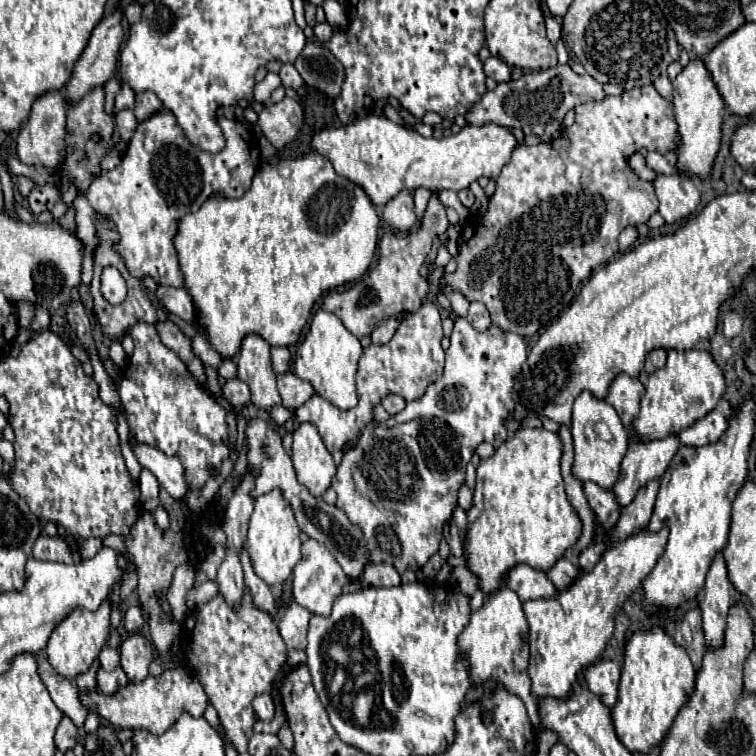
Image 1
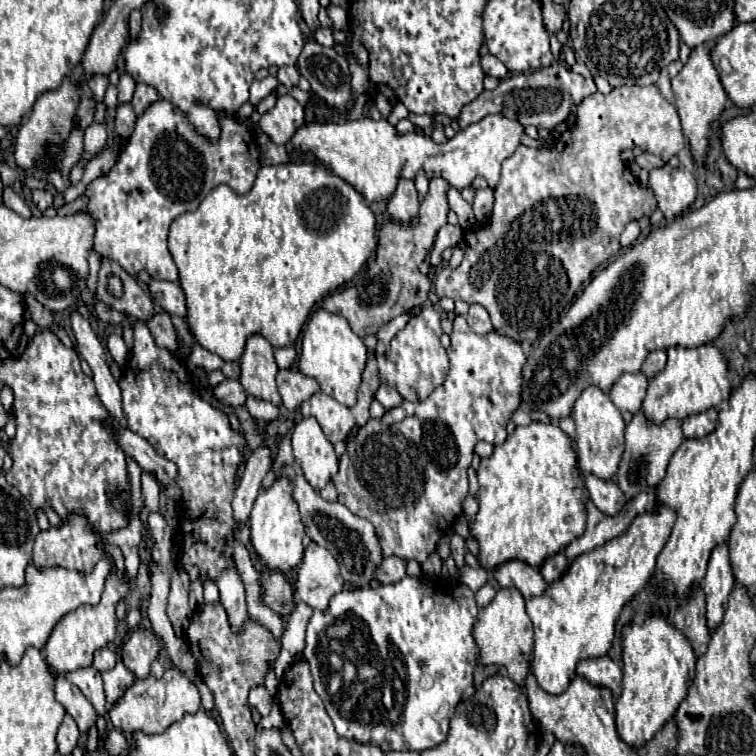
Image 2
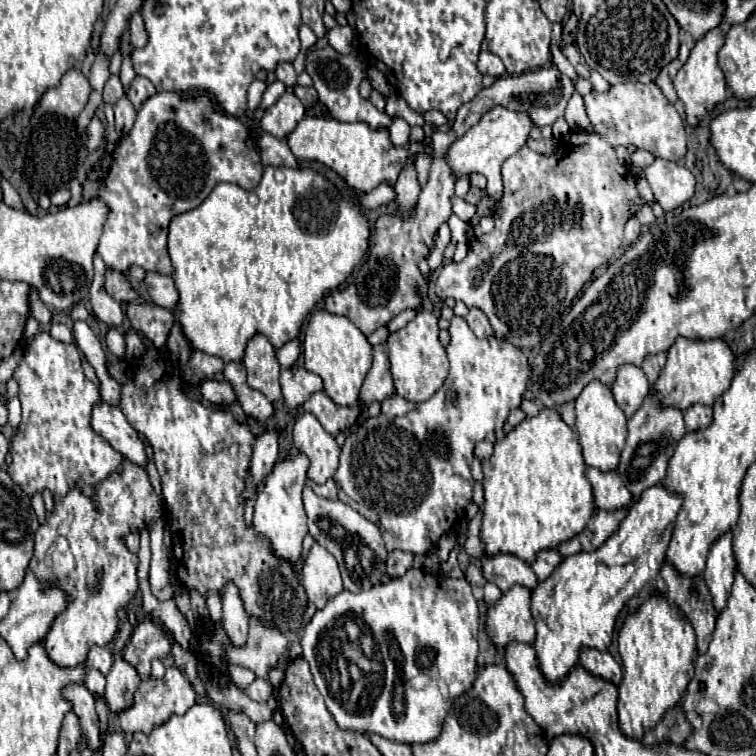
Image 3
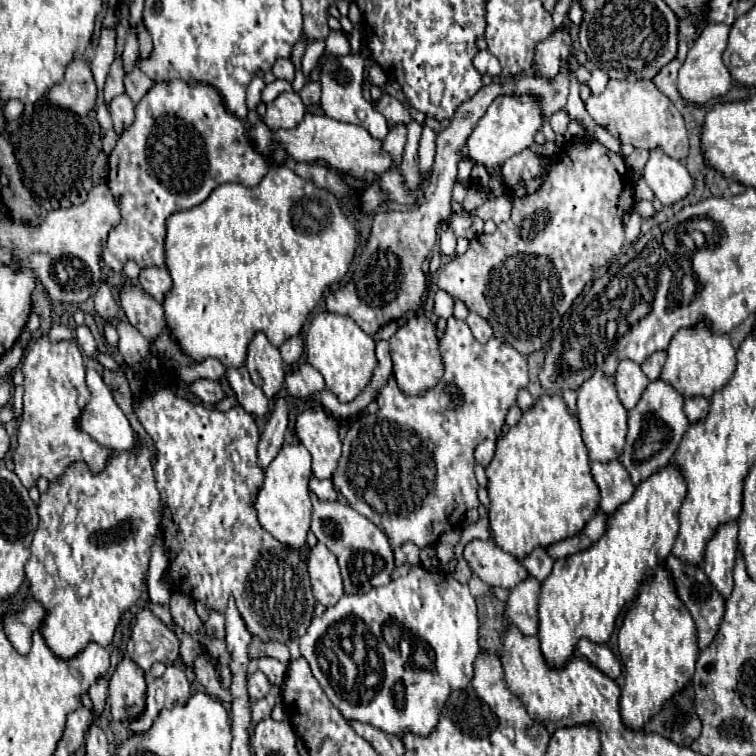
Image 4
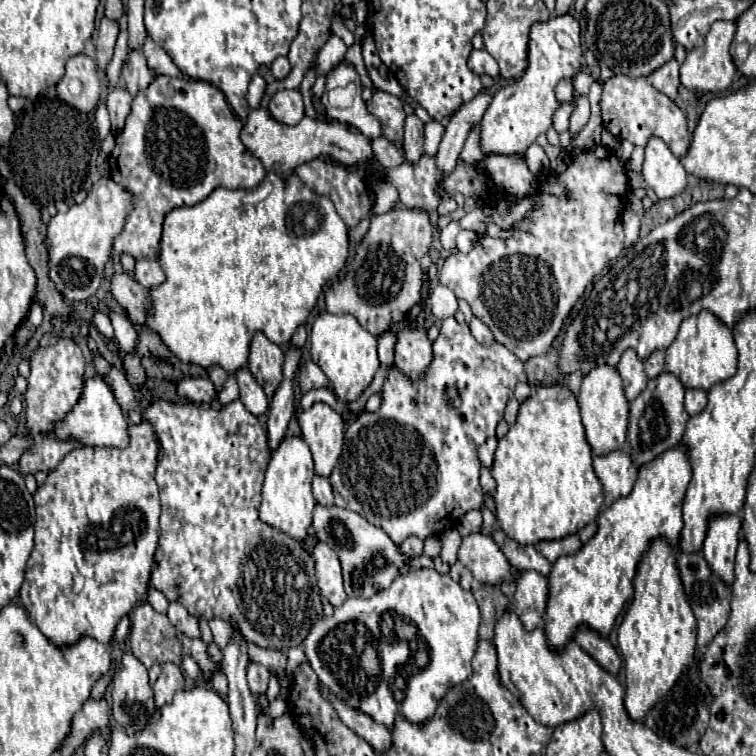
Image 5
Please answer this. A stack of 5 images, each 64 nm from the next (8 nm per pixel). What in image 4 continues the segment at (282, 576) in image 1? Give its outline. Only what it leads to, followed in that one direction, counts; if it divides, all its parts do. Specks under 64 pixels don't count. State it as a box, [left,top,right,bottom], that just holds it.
[256,444,312,550]

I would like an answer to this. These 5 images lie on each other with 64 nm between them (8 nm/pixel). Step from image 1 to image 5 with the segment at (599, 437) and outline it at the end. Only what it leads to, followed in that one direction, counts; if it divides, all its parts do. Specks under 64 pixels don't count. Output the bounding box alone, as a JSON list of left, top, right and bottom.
[578,364,628,454]

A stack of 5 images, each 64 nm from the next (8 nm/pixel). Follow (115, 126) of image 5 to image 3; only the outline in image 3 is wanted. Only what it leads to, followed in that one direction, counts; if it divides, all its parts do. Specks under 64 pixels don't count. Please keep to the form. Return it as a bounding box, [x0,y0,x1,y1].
[114,96,136,136]

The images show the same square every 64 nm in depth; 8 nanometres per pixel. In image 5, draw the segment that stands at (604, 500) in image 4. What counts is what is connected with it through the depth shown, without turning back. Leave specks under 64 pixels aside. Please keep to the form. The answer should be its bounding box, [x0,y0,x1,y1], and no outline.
[594,450,638,504]

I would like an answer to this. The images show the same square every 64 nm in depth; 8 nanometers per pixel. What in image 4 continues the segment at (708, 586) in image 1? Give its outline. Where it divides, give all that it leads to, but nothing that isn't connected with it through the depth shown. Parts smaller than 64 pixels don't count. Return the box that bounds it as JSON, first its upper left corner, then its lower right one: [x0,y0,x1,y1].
[702,522,738,598]

